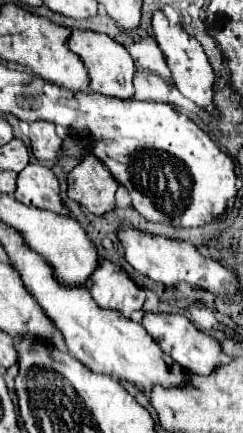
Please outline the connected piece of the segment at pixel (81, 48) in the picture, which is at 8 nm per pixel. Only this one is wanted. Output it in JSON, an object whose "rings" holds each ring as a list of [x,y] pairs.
{"rings":[[[73,30],[71,38],[69,38],[69,48],[81,58],[81,62],[85,64],[87,72],[89,72],[89,80],[91,80],[91,90],[109,98],[119,98],[119,100],[129,100],[133,98],[135,90],[133,90],[133,76],[135,76],[135,62],[131,60],[129,52],[115,42],[113,38],[109,38],[107,34],[99,34],[99,32],[83,32],[83,30]]]}

